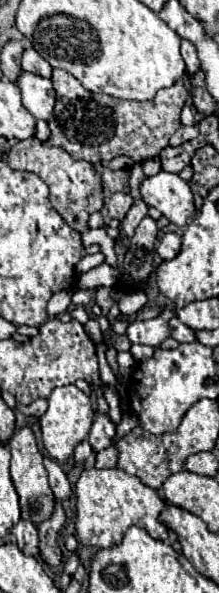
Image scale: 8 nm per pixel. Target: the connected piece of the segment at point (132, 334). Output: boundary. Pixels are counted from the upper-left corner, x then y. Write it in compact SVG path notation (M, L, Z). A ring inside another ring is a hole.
M164 309L158 317L148 319L148 321L134 321L128 325L128 339L132 343L142 343L142 345L150 345L150 347L158 347L164 339L170 337L170 327L168 321L174 315L174 311Z

